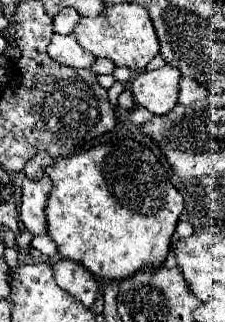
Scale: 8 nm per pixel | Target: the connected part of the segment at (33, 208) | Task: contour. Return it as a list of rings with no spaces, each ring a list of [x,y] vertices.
[[[43,176],[39,182],[33,182],[29,178],[23,178],[23,196],[21,196],[21,208],[19,208],[19,220],[33,236],[47,234],[47,194],[51,192],[51,178]]]

